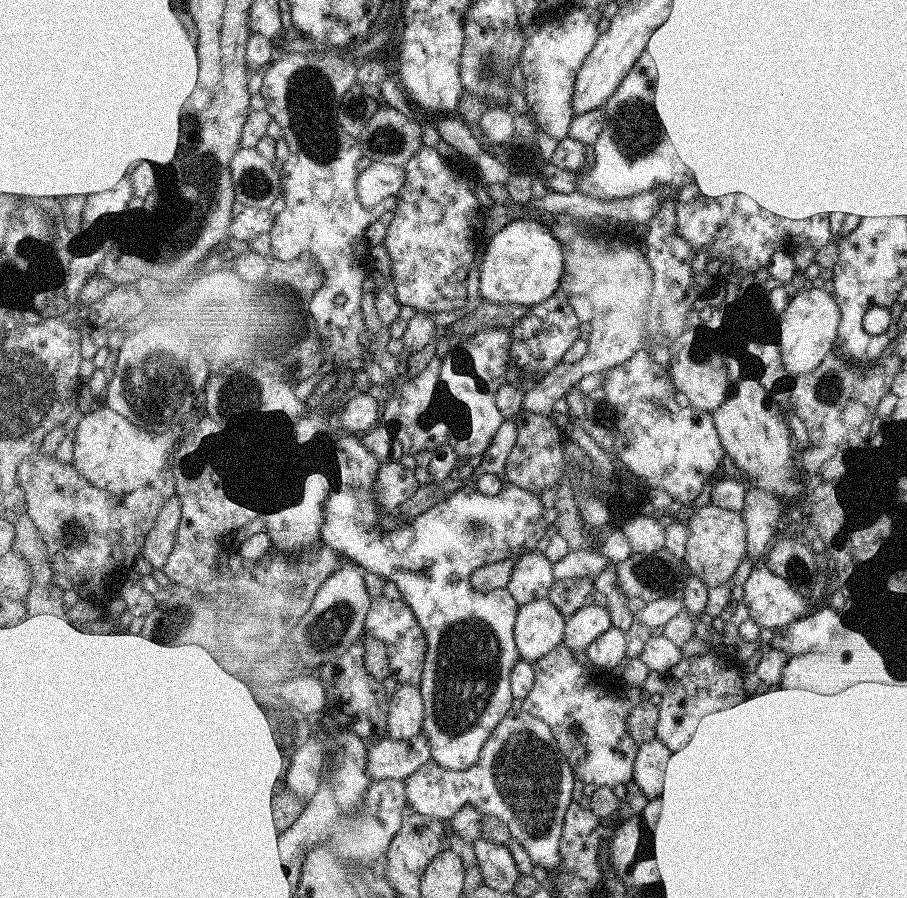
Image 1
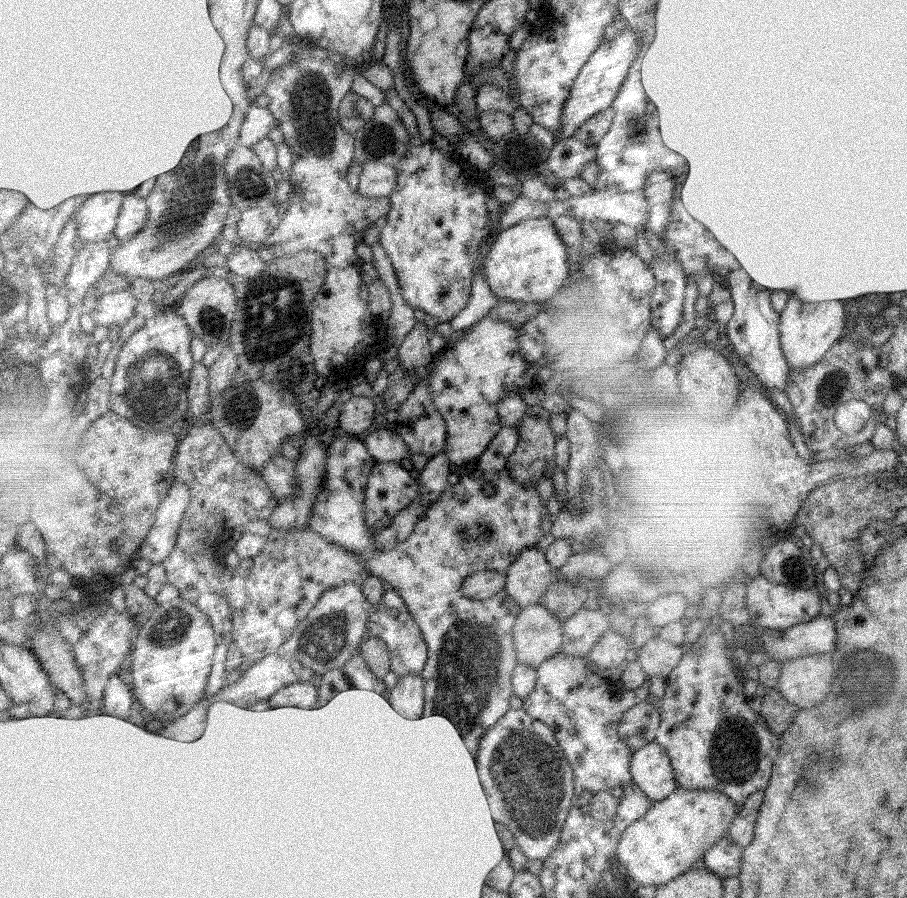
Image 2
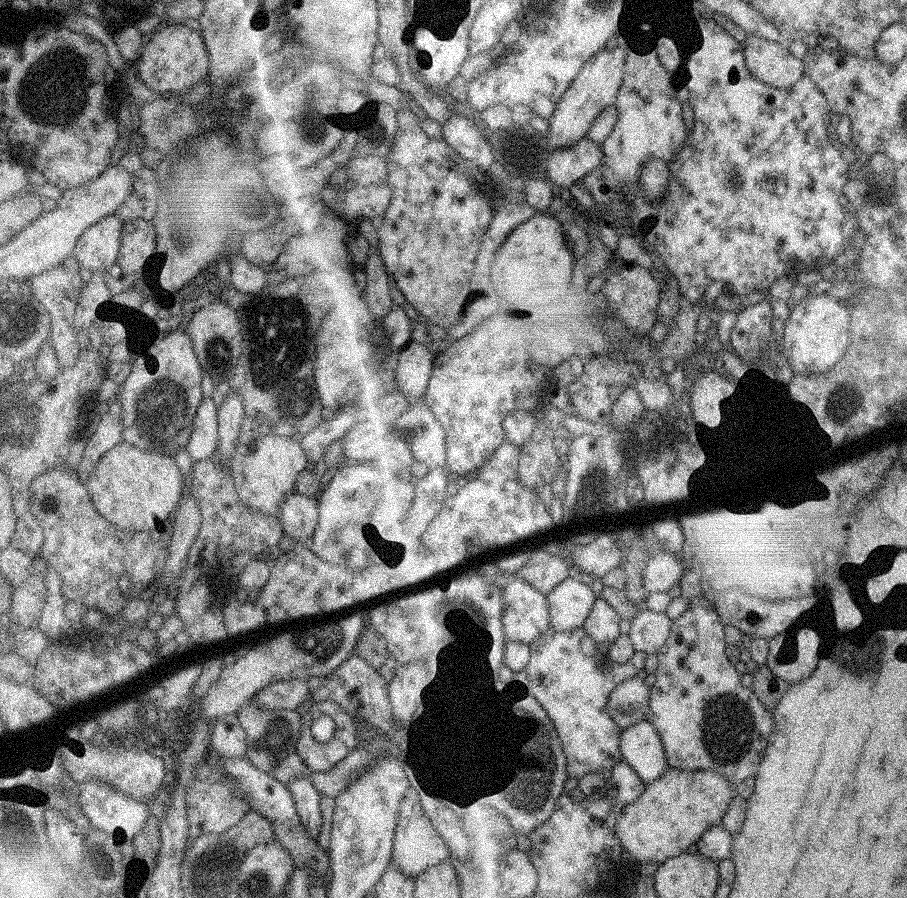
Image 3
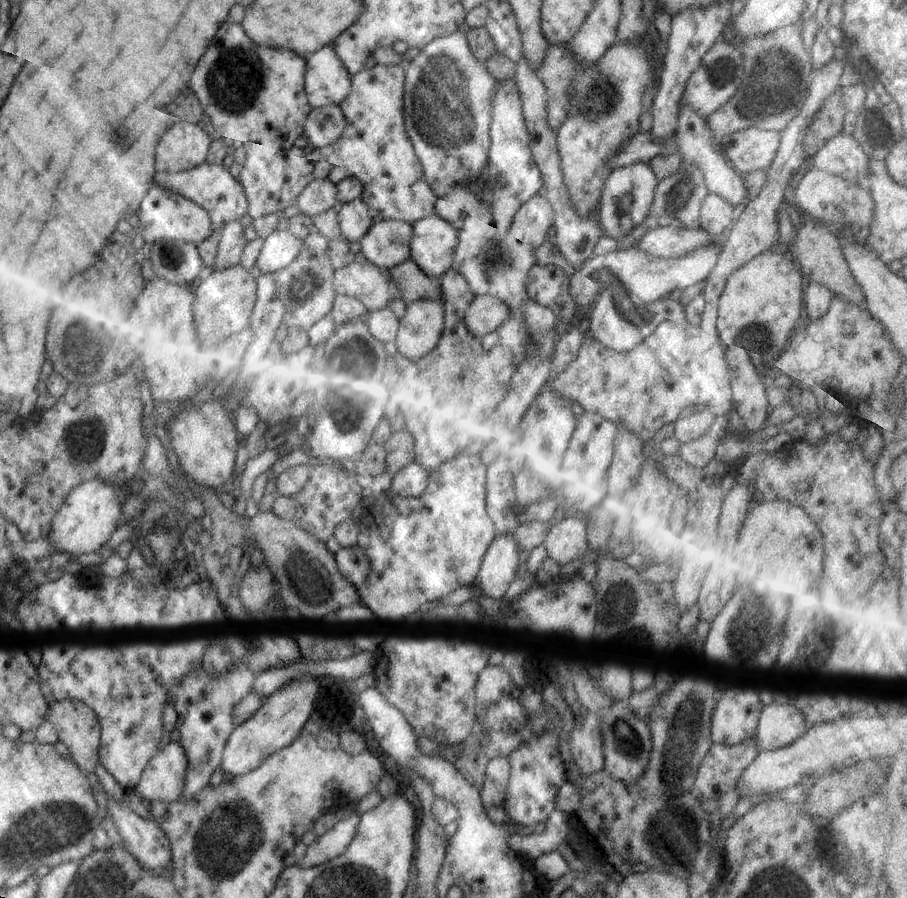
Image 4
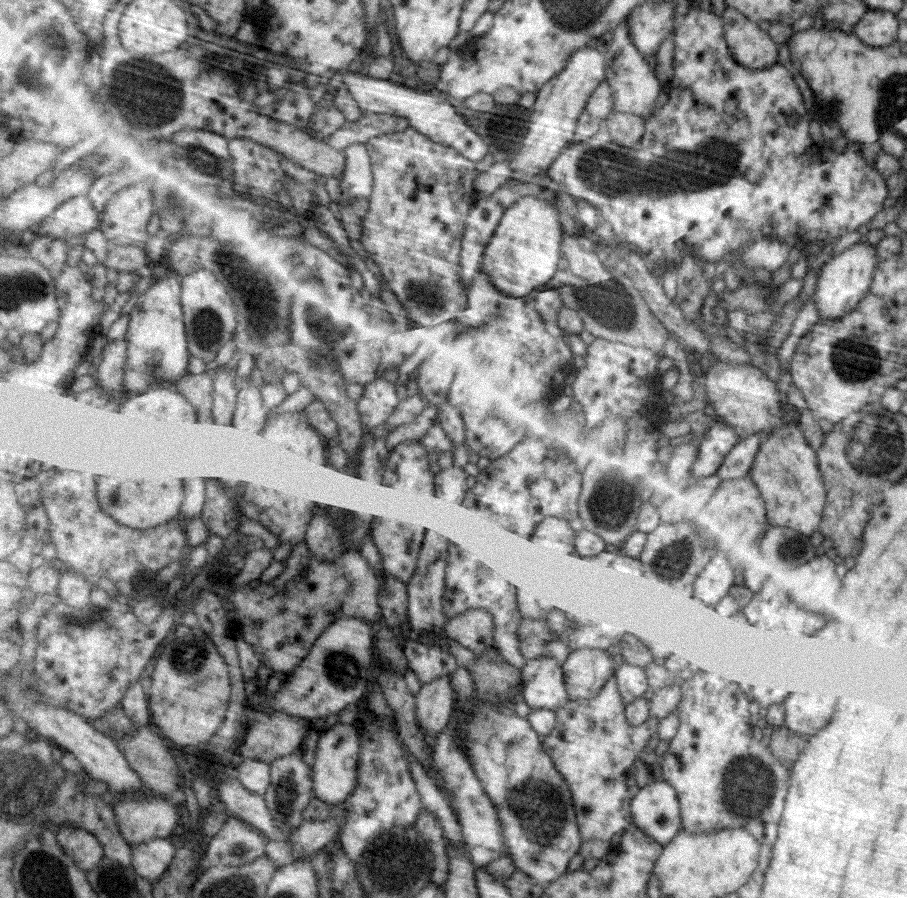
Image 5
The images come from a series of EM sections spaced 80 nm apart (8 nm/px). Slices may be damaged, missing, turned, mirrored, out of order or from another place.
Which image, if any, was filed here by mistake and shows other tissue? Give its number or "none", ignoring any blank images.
none

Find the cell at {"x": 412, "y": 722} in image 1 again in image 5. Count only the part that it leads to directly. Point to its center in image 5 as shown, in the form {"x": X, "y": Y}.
{"x": 435, "y": 703}

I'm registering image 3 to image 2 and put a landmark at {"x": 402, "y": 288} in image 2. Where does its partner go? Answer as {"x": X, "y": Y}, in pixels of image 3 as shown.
{"x": 402, "y": 287}

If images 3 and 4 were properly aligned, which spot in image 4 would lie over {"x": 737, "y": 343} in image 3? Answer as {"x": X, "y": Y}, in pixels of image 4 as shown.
{"x": 175, "y": 521}

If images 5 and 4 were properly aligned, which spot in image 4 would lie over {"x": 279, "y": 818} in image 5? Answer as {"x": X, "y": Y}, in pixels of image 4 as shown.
{"x": 699, "y": 164}

